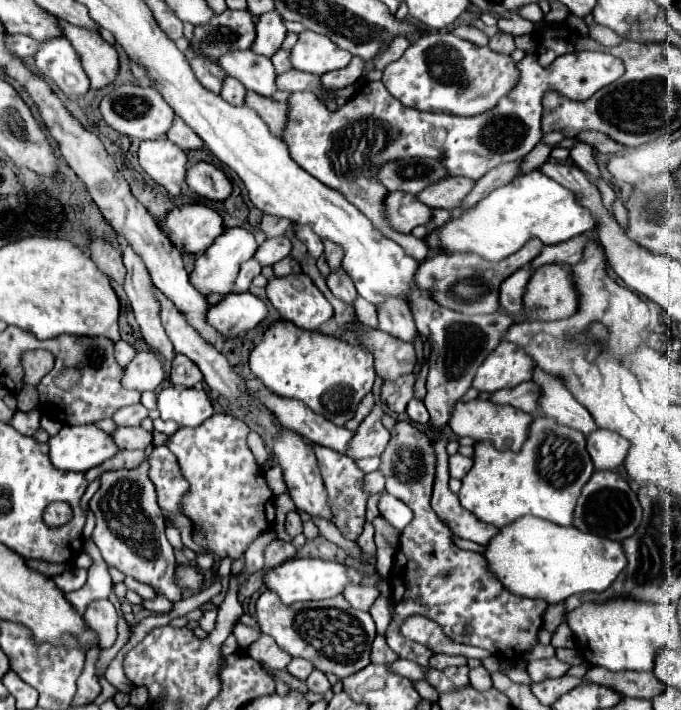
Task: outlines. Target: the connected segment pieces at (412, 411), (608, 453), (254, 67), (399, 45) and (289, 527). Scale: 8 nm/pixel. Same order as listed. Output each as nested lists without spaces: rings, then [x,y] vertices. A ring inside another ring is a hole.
[[[418,398],[410,400],[410,404],[406,408],[406,414],[410,416],[412,422],[418,422],[418,424],[426,424],[428,422],[428,410],[426,410],[424,402],[418,400]]]
[[[594,430],[586,436],[586,450],[596,466],[596,470],[612,470],[622,464],[626,458],[626,438],[618,436],[612,430]]]
[[[230,50],[222,54],[218,62],[228,76],[242,80],[248,90],[258,92],[262,96],[270,96],[272,92],[276,92],[276,70],[270,58],[260,56],[252,50]]]
[[[404,36],[394,38],[394,40],[392,40],[392,44],[390,44],[390,48],[388,48],[382,56],[378,56],[378,58],[376,58],[376,68],[378,68],[378,70],[384,70],[390,62],[398,60],[398,58],[404,54],[404,50],[406,50],[408,46],[410,46],[410,42],[408,42]]]
[[[290,512],[288,516],[286,516],[286,532],[294,538],[294,536],[298,536],[298,534],[302,534],[302,520],[300,520],[300,516],[296,514],[296,512]]]

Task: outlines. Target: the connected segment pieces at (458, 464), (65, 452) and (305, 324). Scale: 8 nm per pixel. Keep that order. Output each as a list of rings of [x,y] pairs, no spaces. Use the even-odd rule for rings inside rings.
[[[462,454],[450,456],[450,476],[452,478],[462,478],[470,468],[472,468],[472,458],[462,456]]]
[[[92,424],[62,426],[62,430],[48,440],[48,448],[52,466],[66,472],[86,472],[118,452],[110,434]]]
[[[306,274],[272,278],[266,286],[266,296],[280,312],[282,320],[296,324],[302,330],[318,330],[320,324],[332,318],[330,302]],[[294,280],[298,280],[302,288],[296,288]]]

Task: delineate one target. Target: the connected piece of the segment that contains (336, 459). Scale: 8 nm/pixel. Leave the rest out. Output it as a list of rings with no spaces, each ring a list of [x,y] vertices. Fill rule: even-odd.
[[[314,446],[314,452],[316,452],[320,474],[322,474],[326,492],[328,492],[328,508],[332,512],[332,522],[342,532],[342,536],[346,540],[356,540],[362,534],[362,528],[364,528],[366,500],[370,496],[364,490],[364,472],[346,454],[330,452],[330,448],[318,448],[318,446]]]

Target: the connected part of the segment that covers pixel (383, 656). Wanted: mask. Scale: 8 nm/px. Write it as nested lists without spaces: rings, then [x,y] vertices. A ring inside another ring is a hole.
[[[378,634],[374,644],[372,644],[372,662],[374,664],[388,664],[388,662],[394,662],[394,660],[398,660],[398,658],[390,650],[390,646],[386,644],[386,636]]]

